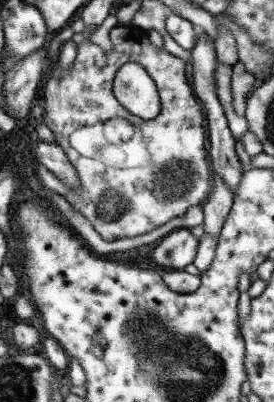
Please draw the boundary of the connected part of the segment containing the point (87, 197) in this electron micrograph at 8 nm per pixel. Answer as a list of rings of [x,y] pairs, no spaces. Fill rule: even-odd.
[[[134,25],[116,26],[109,31],[111,49],[100,52],[99,46],[81,42],[75,50],[75,58],[69,69],[56,64],[51,76],[42,89],[45,105],[45,125],[52,132],[55,143],[67,155],[79,177],[77,192],[65,188],[50,170],[37,162],[35,170],[46,190],[60,194],[71,208],[91,223],[101,239],[119,240],[131,238],[157,229],[169,219],[183,217],[189,206],[201,205],[212,188],[211,172],[205,160],[205,134],[203,114],[194,92],[191,92],[185,78],[188,61],[169,54],[163,47],[152,46],[145,37],[145,31]],[[126,62],[135,62],[151,77],[160,96],[162,108],[151,120],[133,116],[123,108],[112,94],[112,80],[117,69]]]

